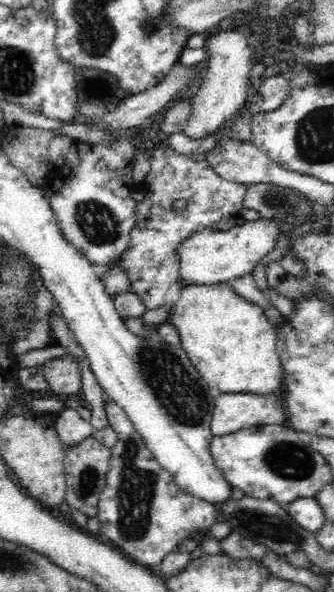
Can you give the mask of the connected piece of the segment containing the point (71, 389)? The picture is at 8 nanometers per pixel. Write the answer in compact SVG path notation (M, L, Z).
M58 358L41 366L50 394L58 398L78 398L82 387L81 365L70 358Z

